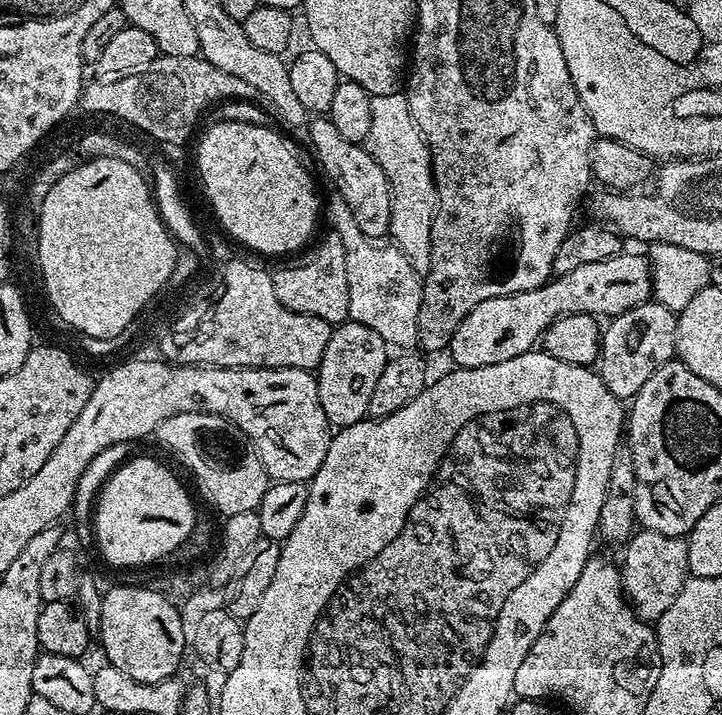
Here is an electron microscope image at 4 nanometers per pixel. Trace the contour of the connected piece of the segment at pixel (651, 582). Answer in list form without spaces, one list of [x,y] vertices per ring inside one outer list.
[[[649,528],[633,531],[628,543],[623,545],[624,558],[618,562],[620,585],[633,612],[641,620],[655,622],[678,598],[684,581],[689,579],[688,541],[682,536],[658,534]]]

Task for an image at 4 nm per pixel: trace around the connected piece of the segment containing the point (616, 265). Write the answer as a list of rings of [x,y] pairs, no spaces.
[[[624,250],[614,258],[590,262],[590,266],[578,266],[578,270],[561,272],[540,288],[518,294],[502,294],[498,298],[486,298],[486,302],[478,302],[478,306],[474,306],[474,310],[470,310],[470,314],[466,314],[462,322],[458,322],[446,352],[447,355],[452,355],[451,363],[458,368],[477,368],[494,366],[498,362],[510,362],[510,358],[518,358],[518,354],[533,351],[541,343],[544,331],[560,316],[590,314],[597,318],[611,318],[639,304],[647,304],[652,299],[652,268],[649,257]]]

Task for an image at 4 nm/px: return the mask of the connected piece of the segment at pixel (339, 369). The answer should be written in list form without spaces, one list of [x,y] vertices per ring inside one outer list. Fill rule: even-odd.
[[[351,319],[333,327],[330,342],[326,342],[326,354],[322,354],[320,366],[314,372],[318,398],[333,429],[356,424],[369,415],[370,396],[389,357],[389,345],[371,328]]]

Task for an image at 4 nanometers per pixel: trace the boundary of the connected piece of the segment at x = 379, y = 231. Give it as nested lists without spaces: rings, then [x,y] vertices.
[[[317,115],[313,120],[316,121],[307,125],[306,133],[308,132],[309,138],[312,139],[312,148],[316,151],[325,174],[333,183],[333,189],[344,198],[362,234],[370,239],[383,239],[388,233],[392,213],[392,191],[385,171],[382,166],[378,166],[367,147],[346,142],[346,138],[338,134],[334,122],[329,120],[327,115]]]

